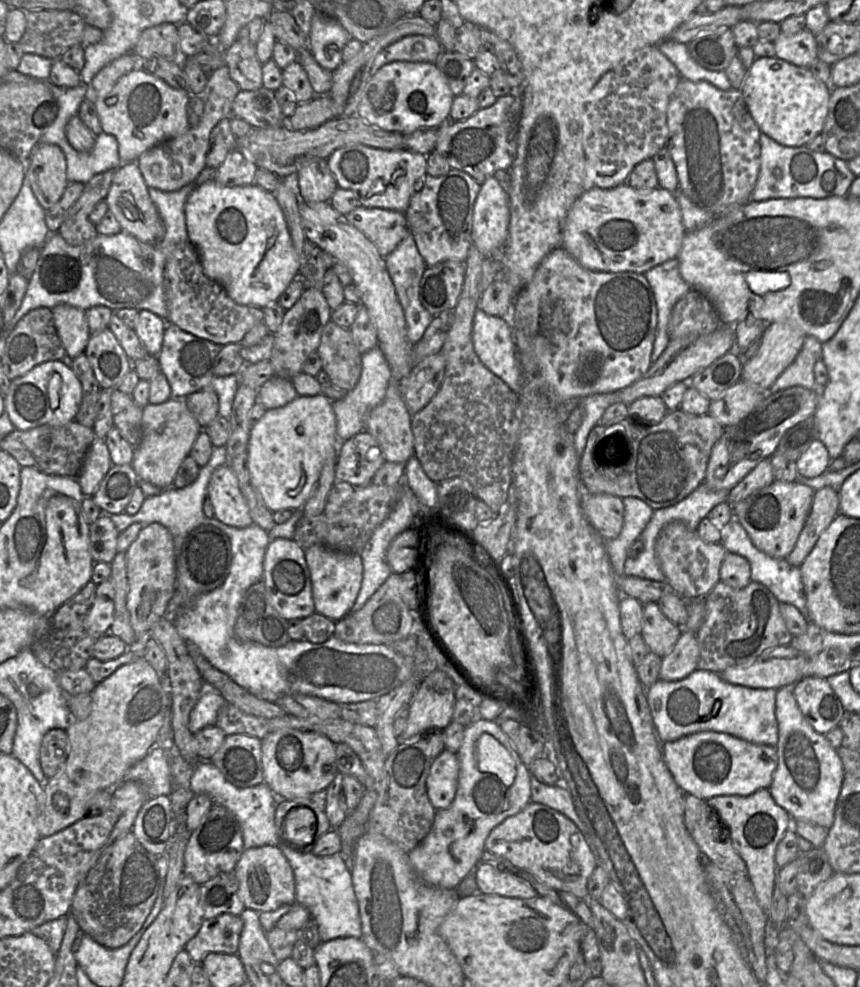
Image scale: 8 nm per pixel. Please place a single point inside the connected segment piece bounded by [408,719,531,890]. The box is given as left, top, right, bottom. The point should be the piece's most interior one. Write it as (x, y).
(493, 784)

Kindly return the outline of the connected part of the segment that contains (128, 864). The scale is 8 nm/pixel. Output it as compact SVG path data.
M129 831L110 845L78 885L70 913L83 934L102 946L116 949L125 945L142 927L158 897L157 858Z

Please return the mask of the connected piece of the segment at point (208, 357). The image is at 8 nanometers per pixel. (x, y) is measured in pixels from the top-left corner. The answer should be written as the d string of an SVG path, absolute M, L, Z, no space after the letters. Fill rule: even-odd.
M167 324L164 331L162 348L157 356L157 360L161 372L168 380L172 397L186 399L190 394L212 389L218 396L218 414L229 420L235 394L239 387L239 378L236 374L221 377L213 373L214 360L220 352L221 347L183 331L174 324Z

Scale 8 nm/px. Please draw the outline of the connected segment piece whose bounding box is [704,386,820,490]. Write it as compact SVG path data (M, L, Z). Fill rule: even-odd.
M793 386L775 393L767 393L765 399L736 425L725 427L714 444L707 465L704 483L712 490L730 490L738 484L761 460L770 458L781 438L793 426L814 415L820 391Z

